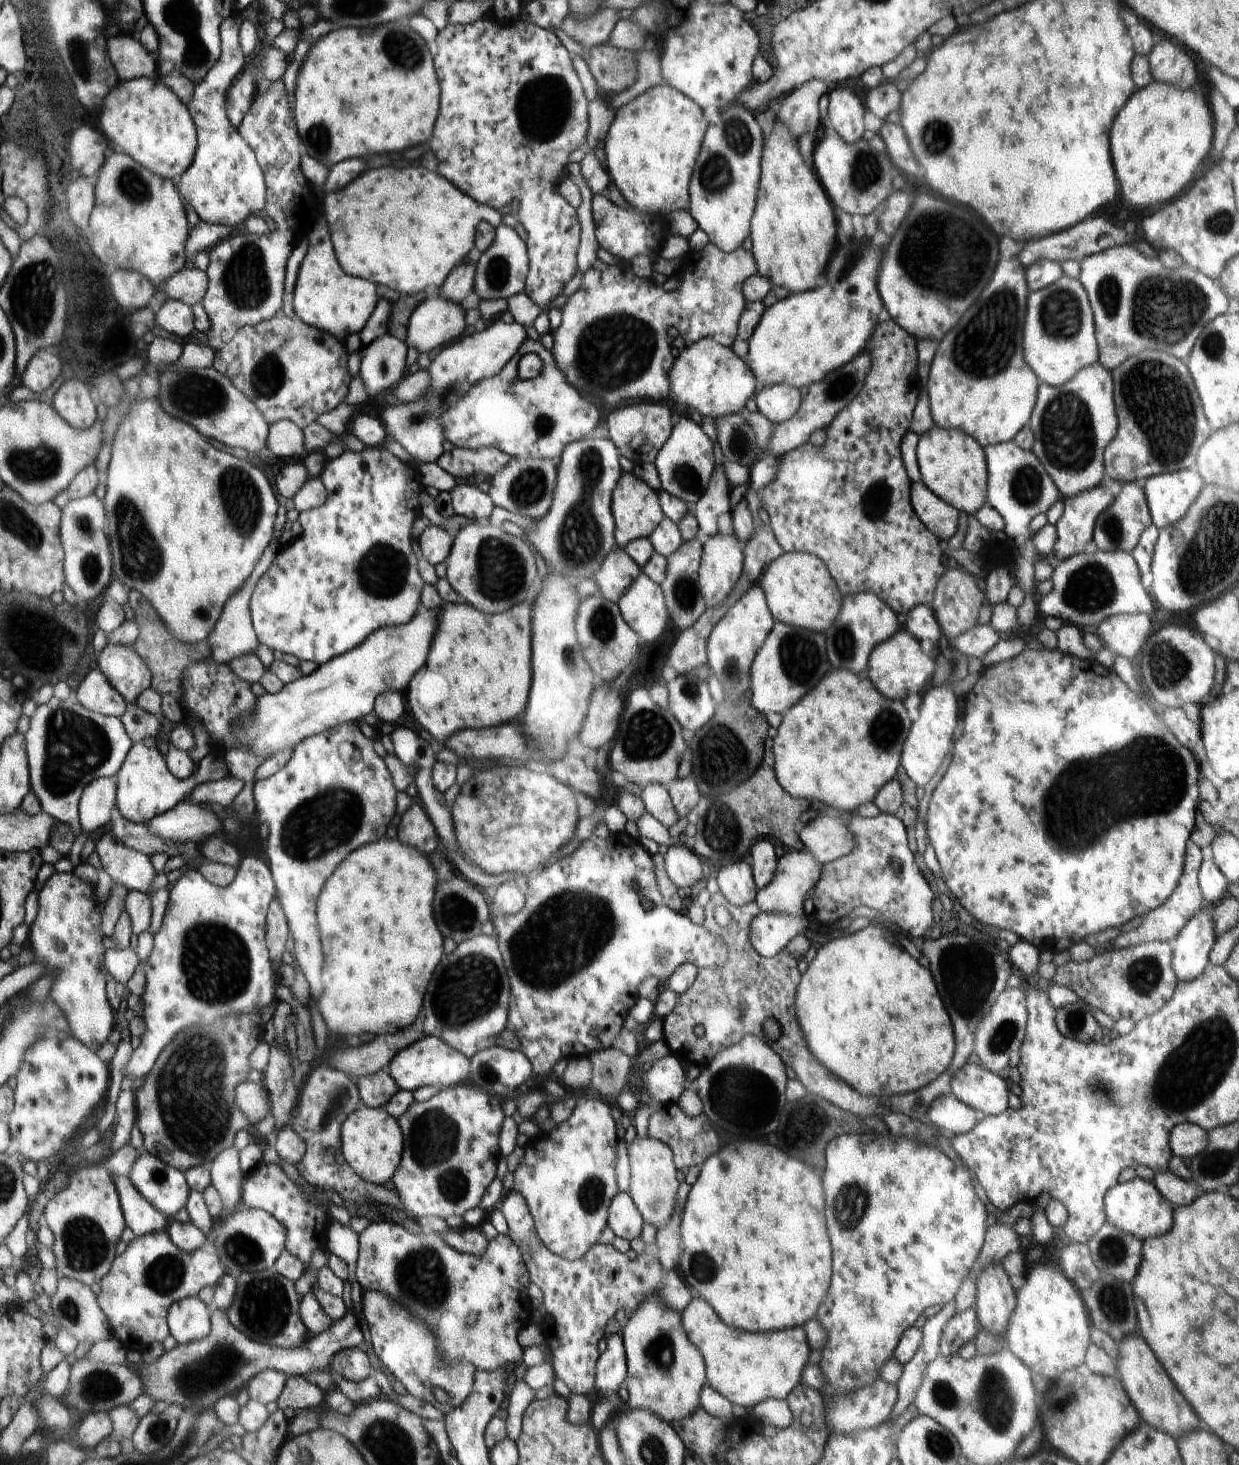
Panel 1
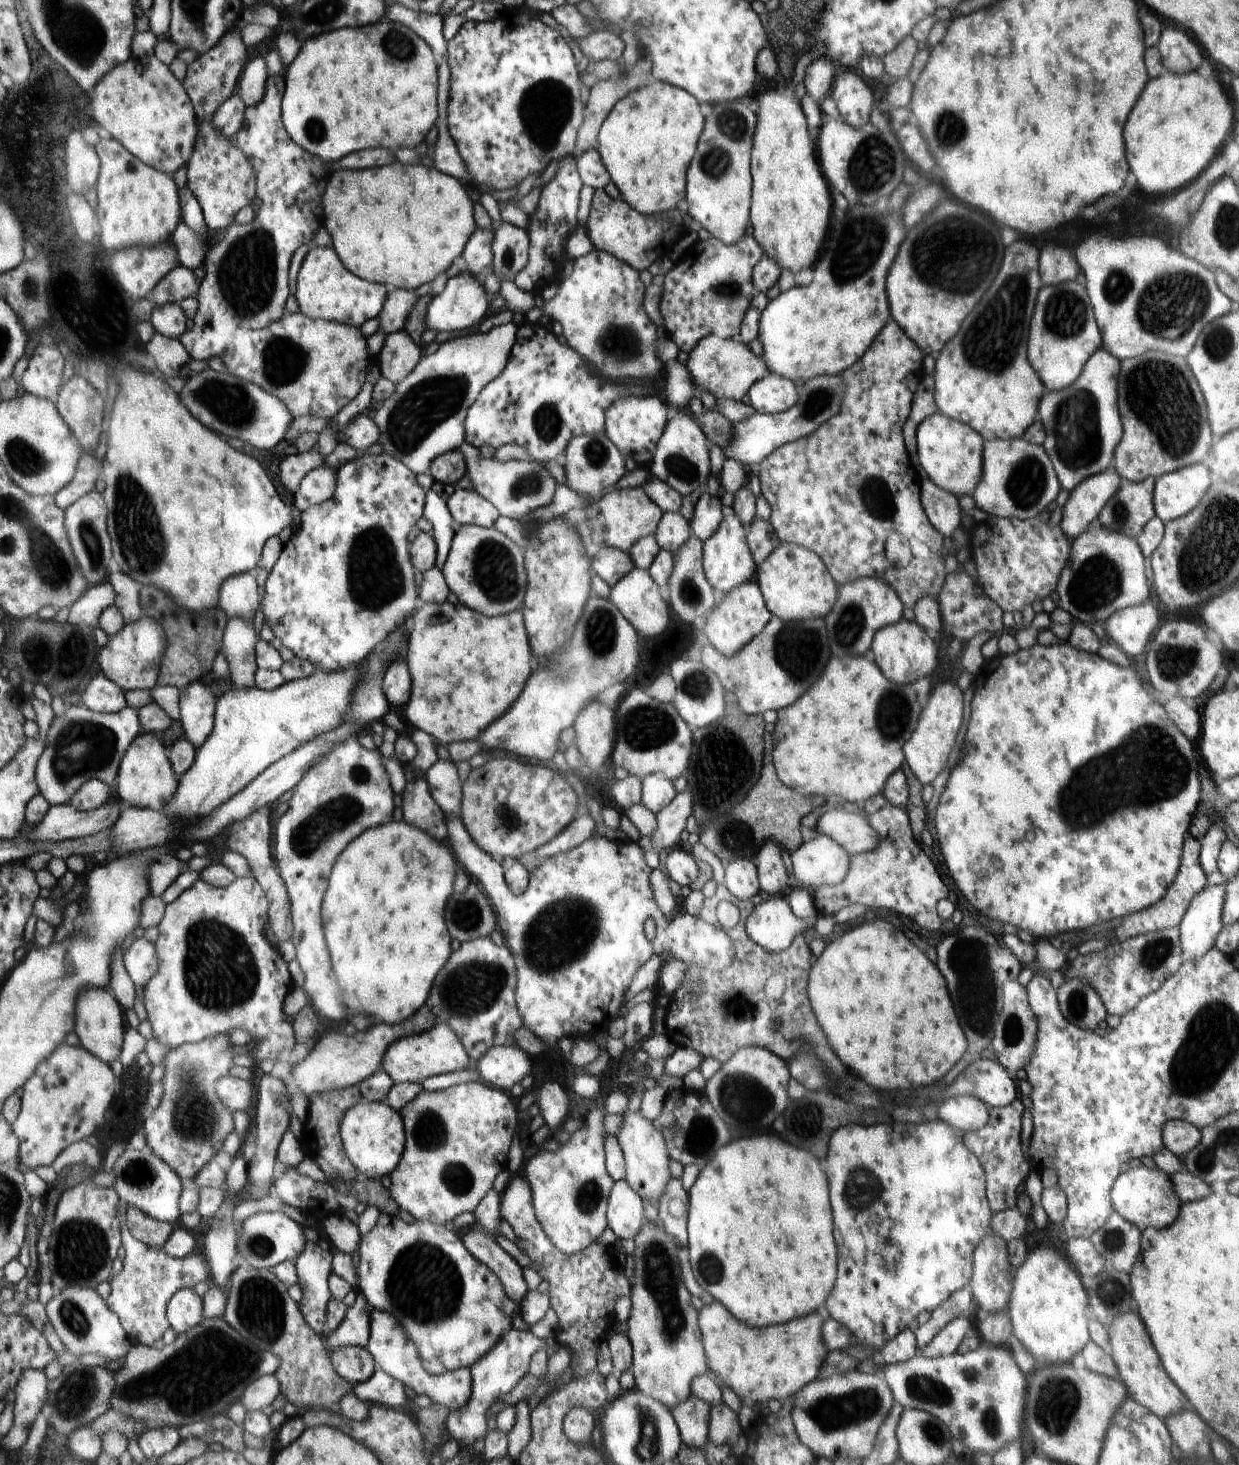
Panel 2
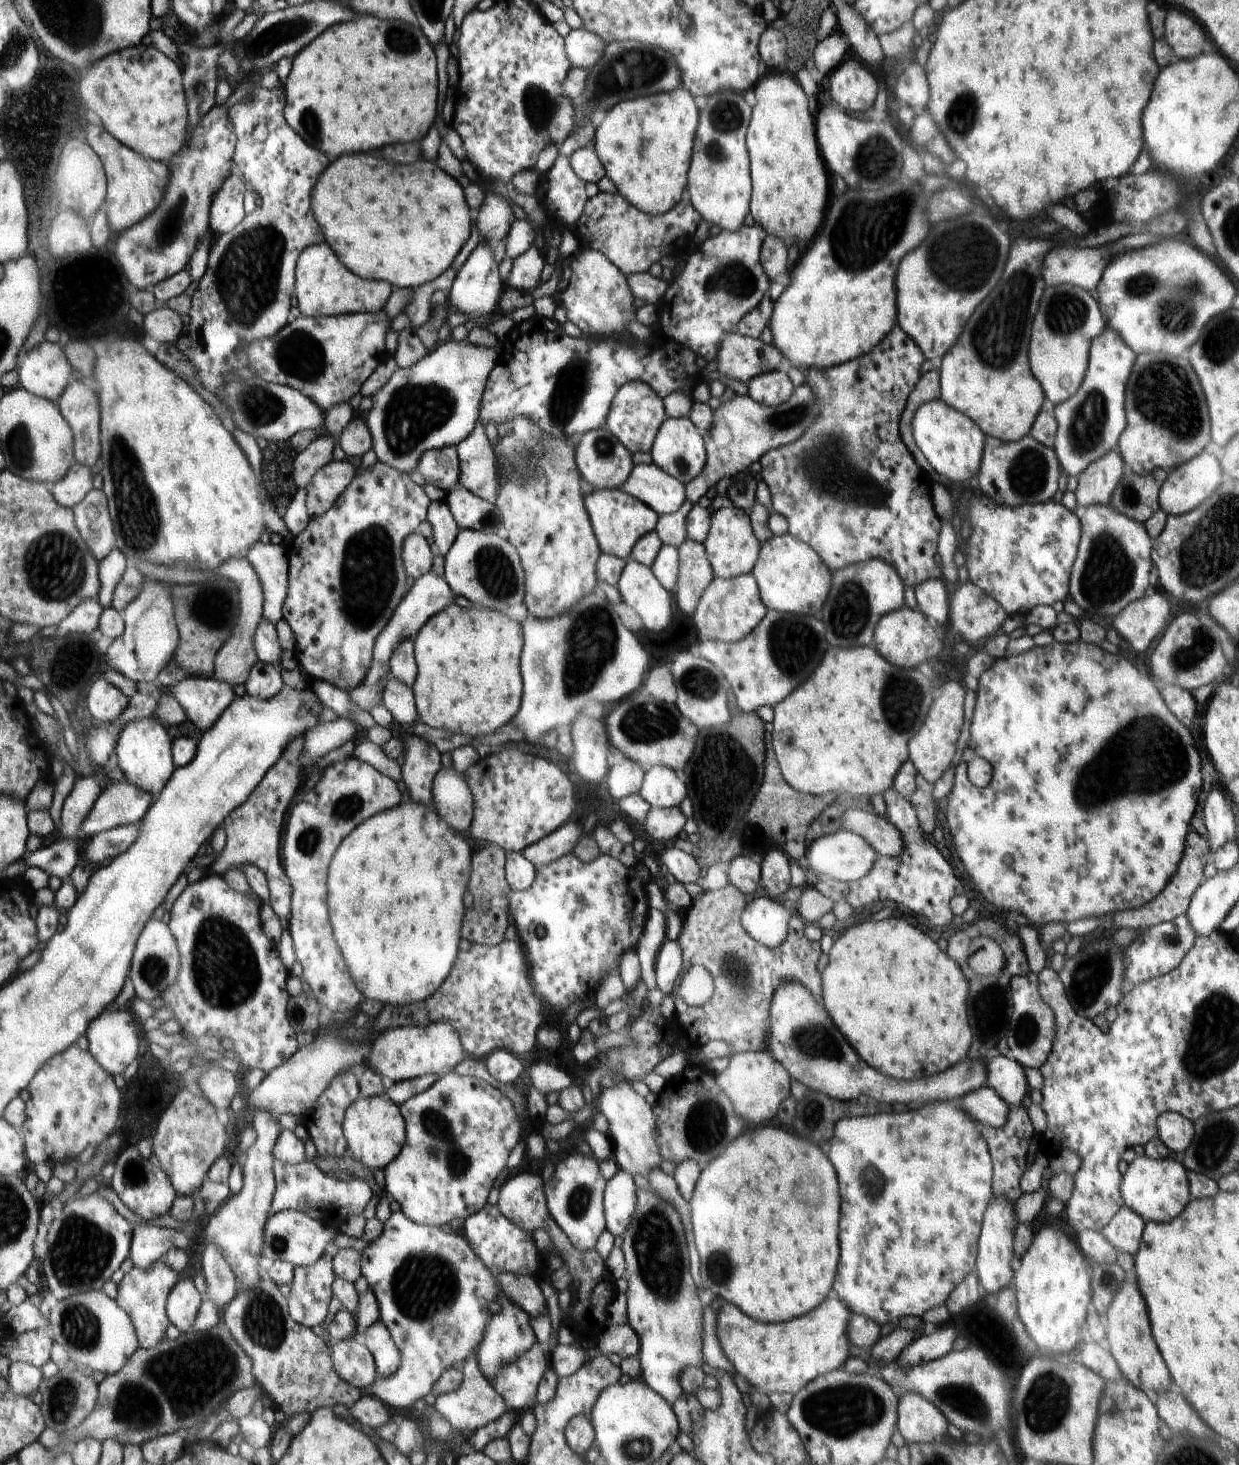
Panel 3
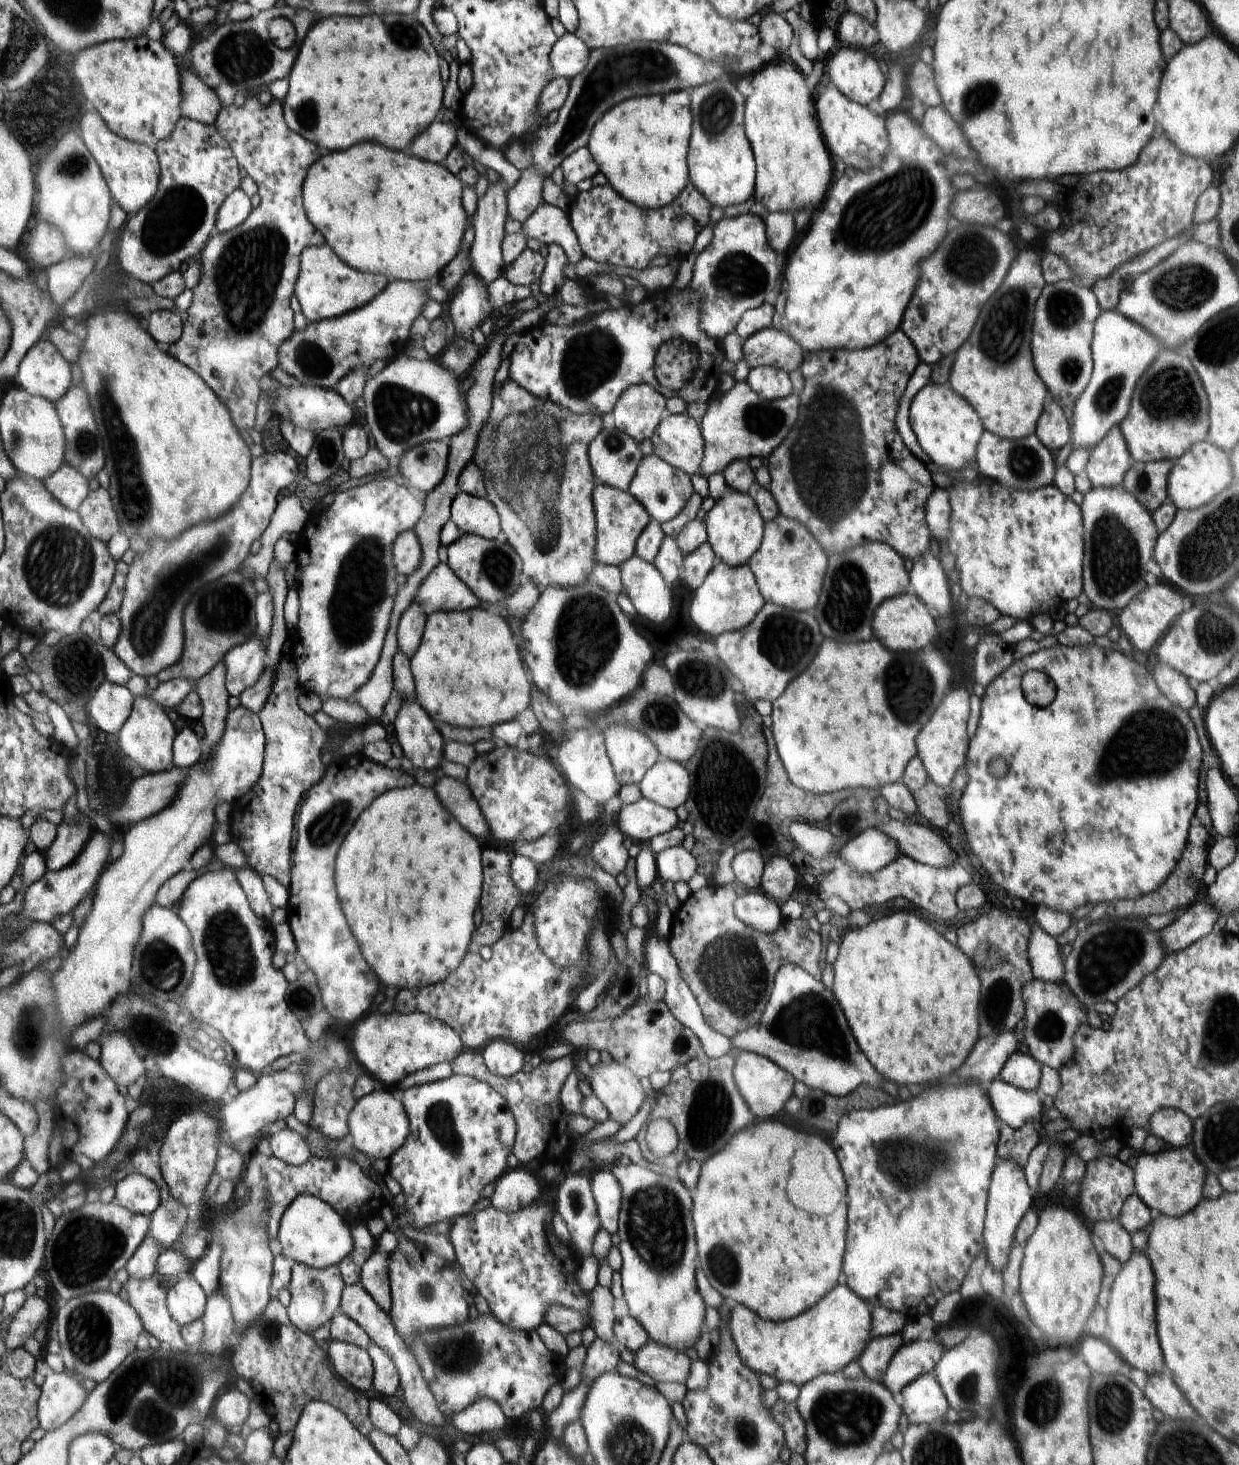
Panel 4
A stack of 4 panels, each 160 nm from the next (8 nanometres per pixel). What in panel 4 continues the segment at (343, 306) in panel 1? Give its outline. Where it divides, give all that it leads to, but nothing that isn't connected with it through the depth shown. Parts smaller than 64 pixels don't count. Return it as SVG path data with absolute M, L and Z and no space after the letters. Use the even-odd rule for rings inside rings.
M327 244L312 245L302 252L302 267L299 271L299 284L296 287L296 305L308 322L331 319L347 315L367 305L386 289L386 275L373 275L354 270Z

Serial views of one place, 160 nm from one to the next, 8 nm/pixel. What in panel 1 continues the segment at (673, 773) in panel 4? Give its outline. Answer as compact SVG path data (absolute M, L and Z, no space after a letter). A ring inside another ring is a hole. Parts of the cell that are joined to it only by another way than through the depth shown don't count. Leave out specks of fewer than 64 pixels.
M647 784L639 797L644 803L646 812L654 816L667 829L680 819L670 793L661 784Z

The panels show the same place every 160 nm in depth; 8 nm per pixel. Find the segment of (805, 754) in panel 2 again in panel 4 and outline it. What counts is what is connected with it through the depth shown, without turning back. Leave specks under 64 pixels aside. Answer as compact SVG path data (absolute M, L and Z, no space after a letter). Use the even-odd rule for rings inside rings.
M824 640L824 648L820 648L820 656L816 656L816 664L812 664L812 668L808 668L808 672L804 672L804 676L800 676L800 680L796 680L796 684L792 684L792 688L788 688L788 692L784 692L784 696L780 695L778 699L771 702L773 706L771 731L780 760L783 761L791 783L816 795L830 795L830 792L837 793L838 790L842 791L846 788L857 789L858 786L880 790L883 786L899 783L903 780L907 764L918 754L916 739L919 732L930 722L930 716L938 710L939 704L943 700L942 696L946 697L950 692L950 678L952 678L952 672L948 668L944 656L936 650L936 646L933 644L927 644L924 647L924 652L890 652L878 640L848 642L846 646L844 646L844 642Z

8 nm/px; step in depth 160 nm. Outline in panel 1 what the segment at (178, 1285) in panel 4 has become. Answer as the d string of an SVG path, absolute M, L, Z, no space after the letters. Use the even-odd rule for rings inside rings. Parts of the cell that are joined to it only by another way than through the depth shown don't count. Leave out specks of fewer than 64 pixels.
M188 1297L171 1308L172 1335L180 1345L206 1339L211 1332L211 1312L199 1297Z

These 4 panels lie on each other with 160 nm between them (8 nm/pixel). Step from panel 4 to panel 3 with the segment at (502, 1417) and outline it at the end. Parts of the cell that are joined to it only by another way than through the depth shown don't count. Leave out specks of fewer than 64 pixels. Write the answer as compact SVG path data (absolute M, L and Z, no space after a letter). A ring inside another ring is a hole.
M480 1346L474 1348L474 1354L464 1362L463 1380L455 1392L448 1392L436 1398L433 1408L455 1429L469 1435L474 1431L498 1420L502 1414L506 1414L508 1407L502 1396L494 1390L487 1379L482 1375L478 1366L478 1352Z

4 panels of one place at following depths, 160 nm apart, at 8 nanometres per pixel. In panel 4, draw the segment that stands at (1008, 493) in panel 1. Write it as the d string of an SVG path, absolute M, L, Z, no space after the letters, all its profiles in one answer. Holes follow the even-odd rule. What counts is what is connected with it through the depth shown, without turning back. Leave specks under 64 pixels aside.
M990 431L984 432L977 448L976 464L980 475L994 479L1009 489L1035 491L1052 486L1054 482L1054 458L1035 434L1026 439L1005 439Z

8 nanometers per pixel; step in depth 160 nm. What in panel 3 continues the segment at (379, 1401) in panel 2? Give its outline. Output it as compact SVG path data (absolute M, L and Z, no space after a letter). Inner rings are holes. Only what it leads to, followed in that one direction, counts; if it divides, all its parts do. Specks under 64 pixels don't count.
M400 1210L392 1213L384 1223L382 1234L362 1251L362 1276L368 1280L378 1300L380 1321L391 1332L392 1340L402 1357L399 1371L394 1376L376 1382L369 1392L393 1411L414 1407L415 1403L432 1392L432 1388L448 1368L462 1372L464 1362L482 1342L488 1316L491 1316L486 1311L486 1304L498 1300L500 1290L483 1260L472 1252L468 1241L460 1233L444 1232L440 1227L416 1224Z

